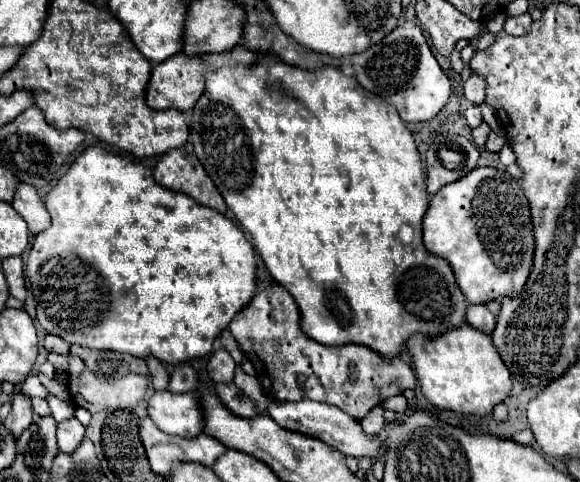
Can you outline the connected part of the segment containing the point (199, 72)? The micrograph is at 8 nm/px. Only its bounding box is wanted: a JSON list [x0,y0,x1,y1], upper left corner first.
[146,46,256,112]

